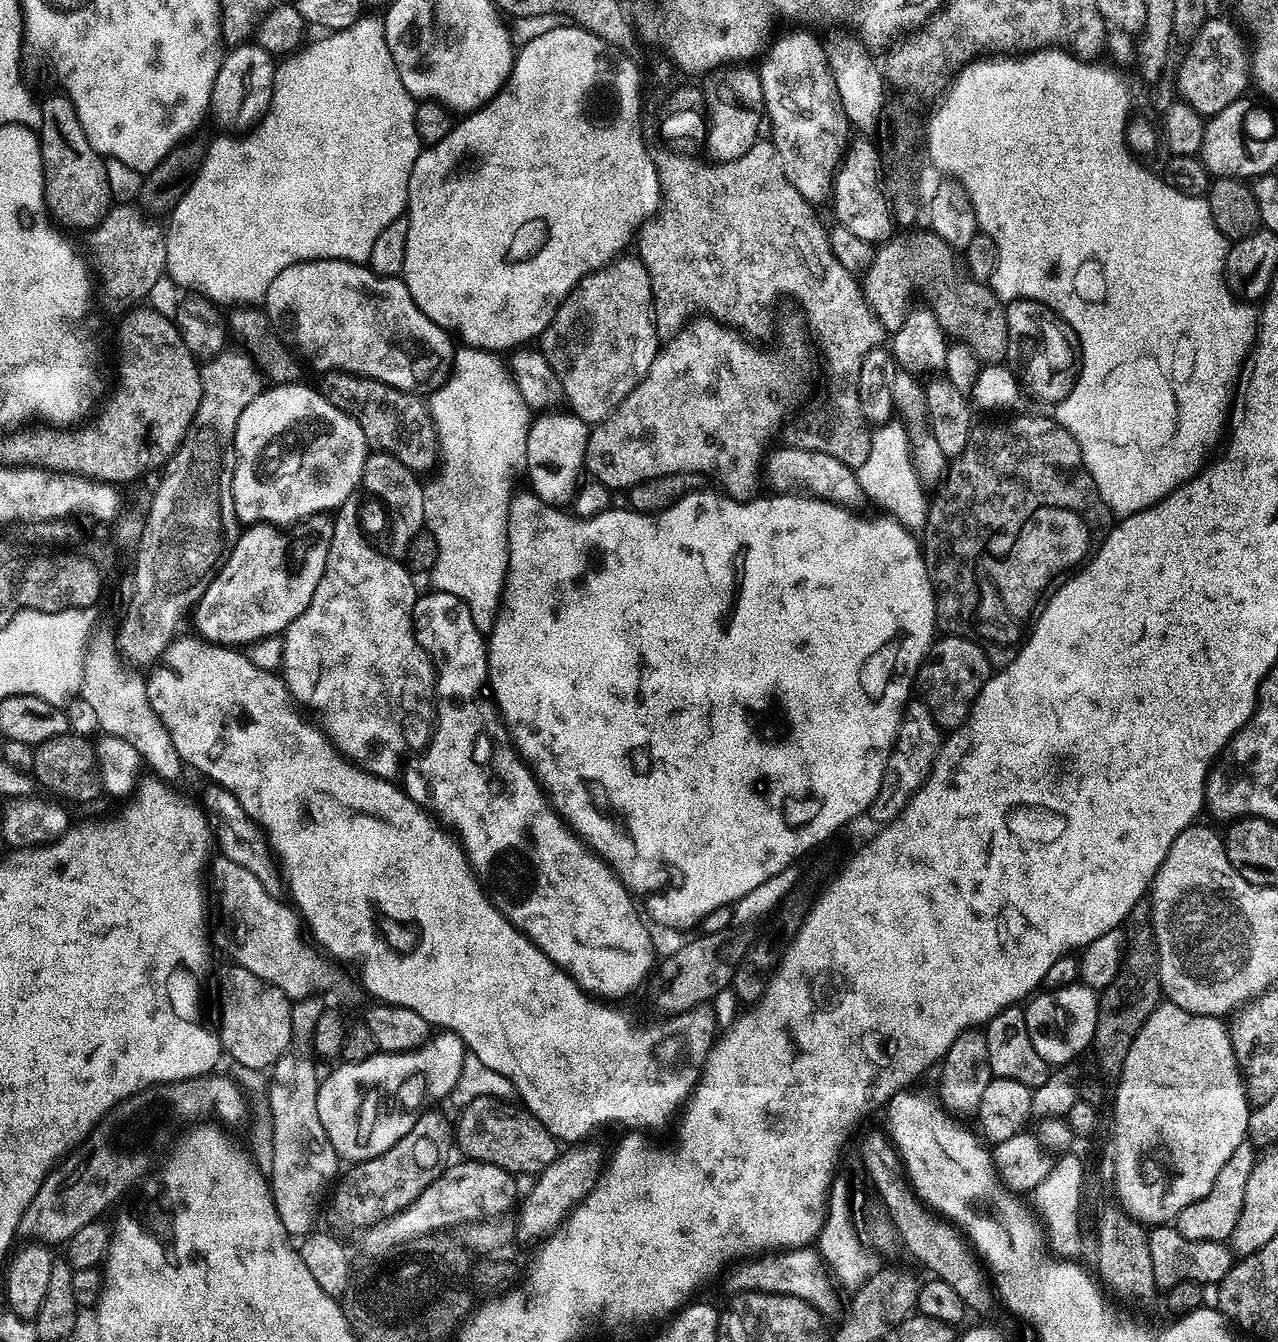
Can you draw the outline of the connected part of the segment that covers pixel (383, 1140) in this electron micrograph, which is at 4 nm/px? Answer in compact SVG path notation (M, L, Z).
M440 1030L412 1052L380 1052L375 1056L367 1056L365 1060L341 1063L341 1068L334 1069L328 1077L325 1075L319 1081L317 1090L318 1122L322 1124L326 1138L330 1140L339 1159L344 1162L372 1160L390 1150L394 1142L410 1134L414 1122L425 1110L439 1105L436 1104L439 1100L444 1102L449 1099L462 1073L465 1053L462 1038L453 1032Z

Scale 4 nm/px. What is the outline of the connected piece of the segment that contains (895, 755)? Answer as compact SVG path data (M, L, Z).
M919 698L909 699L904 706L900 729L896 732L896 745L892 748L890 758L886 762L886 770L882 774L882 786L878 786L878 794L870 809L870 816L877 820L877 825L890 823L912 800L912 795L926 782L932 773L934 762L940 753L942 729L936 725L930 710Z

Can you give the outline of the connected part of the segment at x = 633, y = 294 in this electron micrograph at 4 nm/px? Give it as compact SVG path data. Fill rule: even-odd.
M621 255L607 267L585 276L558 306L550 326L538 340L560 383L563 399L568 399L567 407L572 415L589 426L605 420L619 406L622 398L642 382L658 351L656 324L652 320L650 274L646 274L646 266L635 255L628 255Z

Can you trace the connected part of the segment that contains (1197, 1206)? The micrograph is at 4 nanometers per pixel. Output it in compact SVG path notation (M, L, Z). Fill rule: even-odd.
M1245 1142L1230 1154L1226 1166L1218 1170L1218 1178L1214 1178L1214 1186L1210 1186L1210 1194L1206 1198L1198 1198L1198 1202L1190 1202L1186 1210L1177 1214L1174 1227L1186 1238L1191 1240L1231 1241L1234 1228L1238 1226L1238 1216L1242 1214L1243 1203L1246 1202L1246 1182L1250 1172L1254 1170L1254 1162L1258 1155L1257 1149L1252 1149L1251 1143Z

